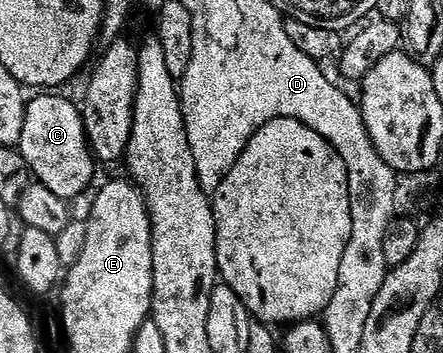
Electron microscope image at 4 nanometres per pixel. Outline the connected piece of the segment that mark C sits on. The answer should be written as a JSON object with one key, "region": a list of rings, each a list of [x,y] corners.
{"region":[[[40,92],[28,105],[25,128],[18,139],[18,149],[24,154],[35,181],[50,188],[54,196],[75,200],[92,182],[96,174],[94,157],[86,129],[86,118],[68,98],[59,98],[56,92]]]}

